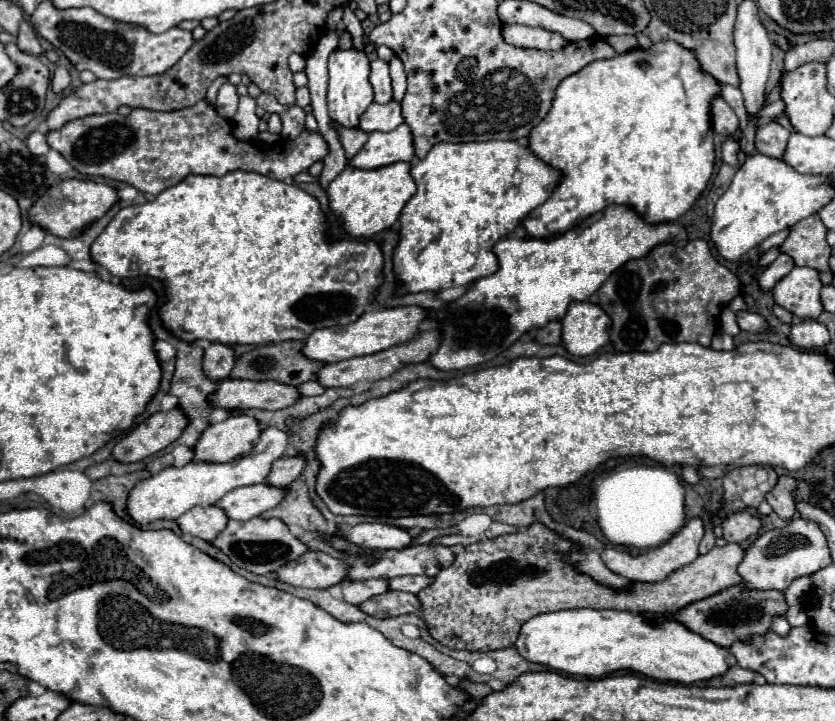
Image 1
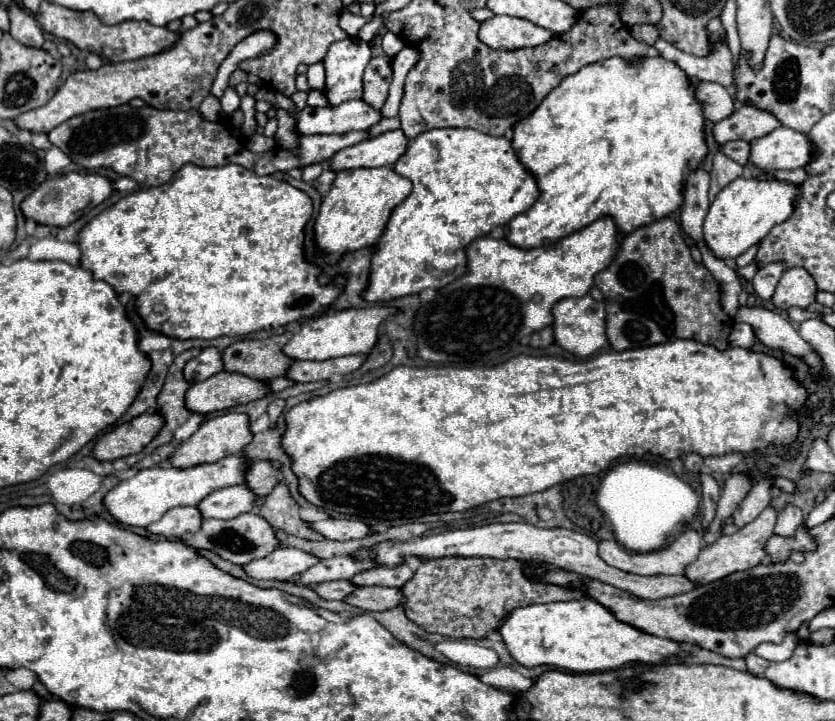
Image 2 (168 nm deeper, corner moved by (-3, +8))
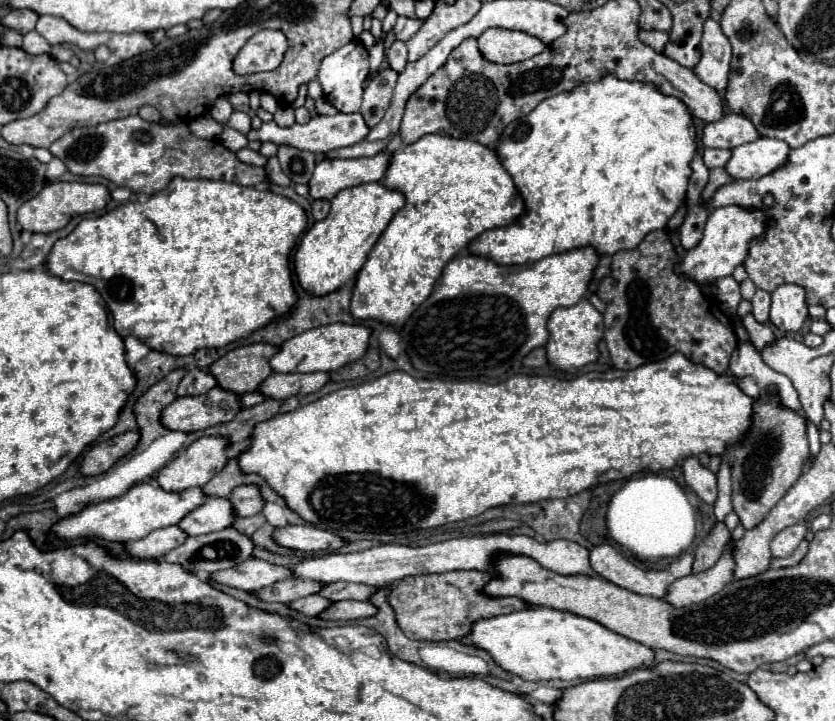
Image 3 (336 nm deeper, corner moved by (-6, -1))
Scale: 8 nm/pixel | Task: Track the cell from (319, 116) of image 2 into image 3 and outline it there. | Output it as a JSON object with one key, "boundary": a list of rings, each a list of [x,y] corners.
{"boundary":[[[336,113],[336,115],[316,115],[312,117],[308,123],[304,125],[294,125],[290,129],[284,129],[284,127],[278,127],[274,121],[268,123],[262,123],[262,129],[254,131],[250,129],[248,133],[248,139],[262,139],[262,141],[272,141],[276,145],[292,145],[296,149],[308,149],[312,153],[326,153],[326,151],[332,151],[332,149],[338,149],[338,147],[348,147],[348,145],[354,145],[354,143],[360,143],[366,135],[368,135],[368,125],[364,121],[364,117],[360,113]]]}

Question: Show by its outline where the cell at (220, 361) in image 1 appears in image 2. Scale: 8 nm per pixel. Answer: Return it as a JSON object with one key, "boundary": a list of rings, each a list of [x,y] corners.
{"boundary":[[[205,348],[201,350],[201,354],[193,360],[189,360],[183,368],[183,376],[185,380],[193,382],[201,382],[211,378],[213,374],[223,370],[223,360],[221,360],[221,352],[217,348]]]}

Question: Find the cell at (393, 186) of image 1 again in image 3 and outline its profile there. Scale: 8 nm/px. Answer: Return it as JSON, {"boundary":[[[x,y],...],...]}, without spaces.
{"boundary":[[[362,183],[342,189],[332,199],[328,217],[312,225],[296,251],[294,269],[300,285],[314,295],[326,295],[354,281],[358,271],[368,261],[368,253],[376,245],[378,237],[384,233],[394,213],[398,213],[404,205],[406,197],[400,191],[386,189],[382,183]]]}

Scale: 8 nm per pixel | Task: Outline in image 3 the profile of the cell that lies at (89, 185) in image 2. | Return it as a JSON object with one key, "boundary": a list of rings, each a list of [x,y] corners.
{"boundary":[[[78,181],[48,183],[36,197],[32,197],[32,201],[26,201],[18,209],[18,223],[30,233],[52,233],[66,227],[70,219],[76,215],[86,215],[86,213],[104,209],[108,203],[108,197],[110,197],[110,191],[98,183],[78,183]]]}

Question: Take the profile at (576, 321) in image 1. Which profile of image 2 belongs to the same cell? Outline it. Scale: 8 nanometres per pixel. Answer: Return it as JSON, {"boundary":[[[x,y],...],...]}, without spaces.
{"boundary":[[[589,294],[581,296],[581,298],[563,298],[559,300],[553,310],[553,332],[555,332],[555,342],[571,352],[573,356],[585,358],[591,356],[593,352],[597,352],[599,348],[603,348],[607,344],[607,336],[605,336],[605,306],[603,302],[593,300]]]}

